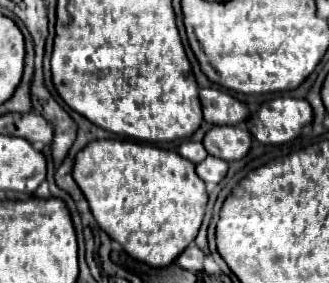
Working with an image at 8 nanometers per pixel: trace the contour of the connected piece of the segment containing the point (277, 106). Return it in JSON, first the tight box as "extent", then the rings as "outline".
{"extent":[245,97,313,145],"outline":[[[275,97],[265,101],[245,123],[255,141],[265,145],[283,145],[299,137],[303,125],[311,121],[313,109],[305,99]]]}

